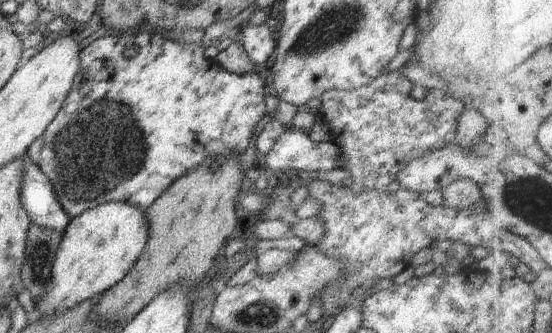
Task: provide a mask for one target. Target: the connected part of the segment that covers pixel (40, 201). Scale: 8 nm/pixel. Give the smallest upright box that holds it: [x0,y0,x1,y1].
[19,155,70,234]

